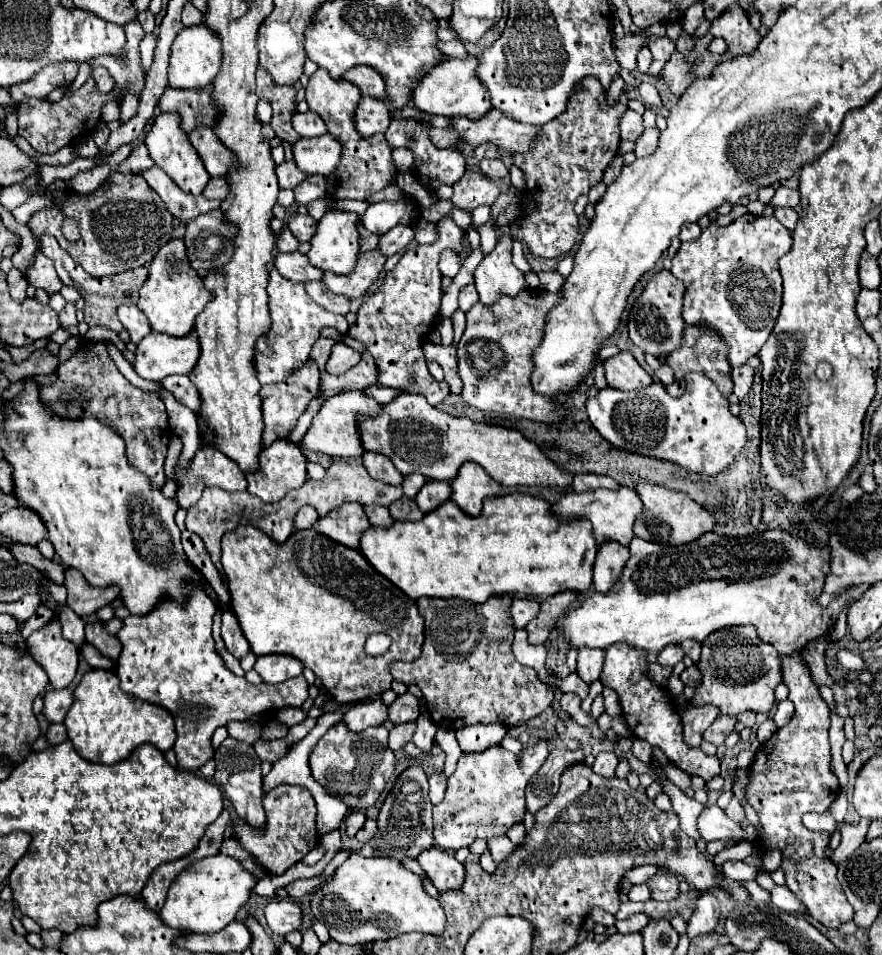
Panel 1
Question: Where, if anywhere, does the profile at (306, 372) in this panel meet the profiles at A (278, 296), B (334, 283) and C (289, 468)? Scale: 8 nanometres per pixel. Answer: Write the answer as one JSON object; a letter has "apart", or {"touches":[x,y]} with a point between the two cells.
{"A":{"touches":[287,377]},"B":"apart","C":{"touches":[274,441]}}

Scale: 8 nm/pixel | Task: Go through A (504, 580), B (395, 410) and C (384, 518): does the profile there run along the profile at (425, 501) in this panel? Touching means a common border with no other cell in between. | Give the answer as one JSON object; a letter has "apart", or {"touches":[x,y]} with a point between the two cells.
{"A":{"touches":[437,507]},"B":{"touches":[439,480]},"C":"apart"}

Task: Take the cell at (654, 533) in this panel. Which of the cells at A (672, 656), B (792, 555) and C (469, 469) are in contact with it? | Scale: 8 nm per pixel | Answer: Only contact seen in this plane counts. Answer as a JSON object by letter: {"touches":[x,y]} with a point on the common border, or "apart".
{"A":"apart","B":{"touches":[670,544]},"C":"apart"}

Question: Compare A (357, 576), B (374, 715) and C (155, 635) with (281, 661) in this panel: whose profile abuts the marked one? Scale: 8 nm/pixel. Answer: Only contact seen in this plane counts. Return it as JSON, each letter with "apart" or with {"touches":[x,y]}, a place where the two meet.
{"A":{"touches":[284,654]},"B":"apart","C":{"touches":[281,681]}}

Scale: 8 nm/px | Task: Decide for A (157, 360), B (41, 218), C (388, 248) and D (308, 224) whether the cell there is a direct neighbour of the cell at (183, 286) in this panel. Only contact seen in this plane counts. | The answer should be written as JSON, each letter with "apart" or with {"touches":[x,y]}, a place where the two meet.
{"A":{"touches":[171,335]},"B":{"touches":[158,251]},"C":"apart","D":"apart"}

